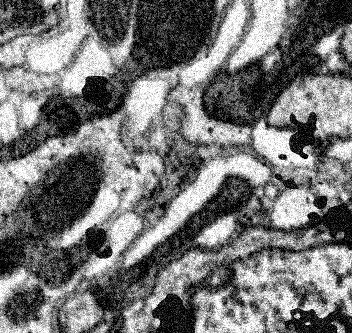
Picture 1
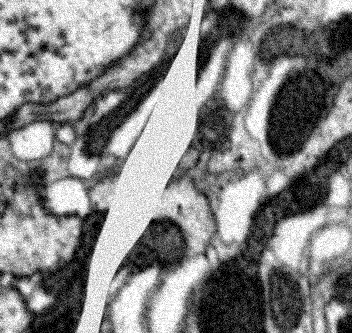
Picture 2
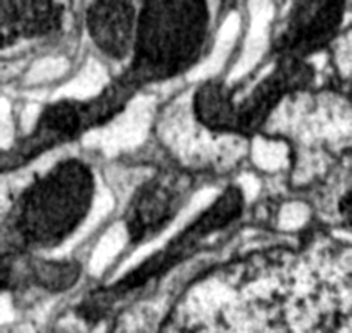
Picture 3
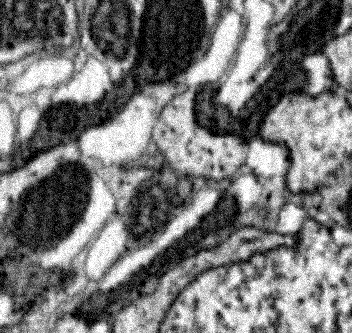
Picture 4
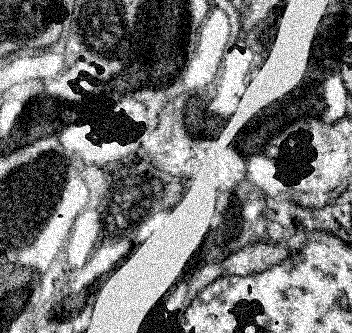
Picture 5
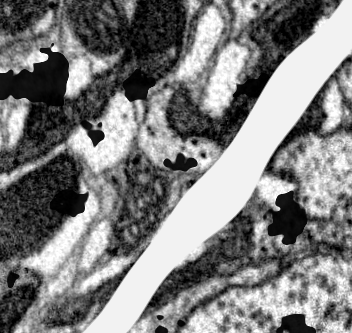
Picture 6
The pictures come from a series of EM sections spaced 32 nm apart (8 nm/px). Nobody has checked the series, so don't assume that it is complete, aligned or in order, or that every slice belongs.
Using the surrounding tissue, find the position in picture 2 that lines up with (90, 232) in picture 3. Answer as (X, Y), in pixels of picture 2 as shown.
(261, 88)

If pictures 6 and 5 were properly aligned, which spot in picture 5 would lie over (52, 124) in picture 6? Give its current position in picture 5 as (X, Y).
(43, 121)

